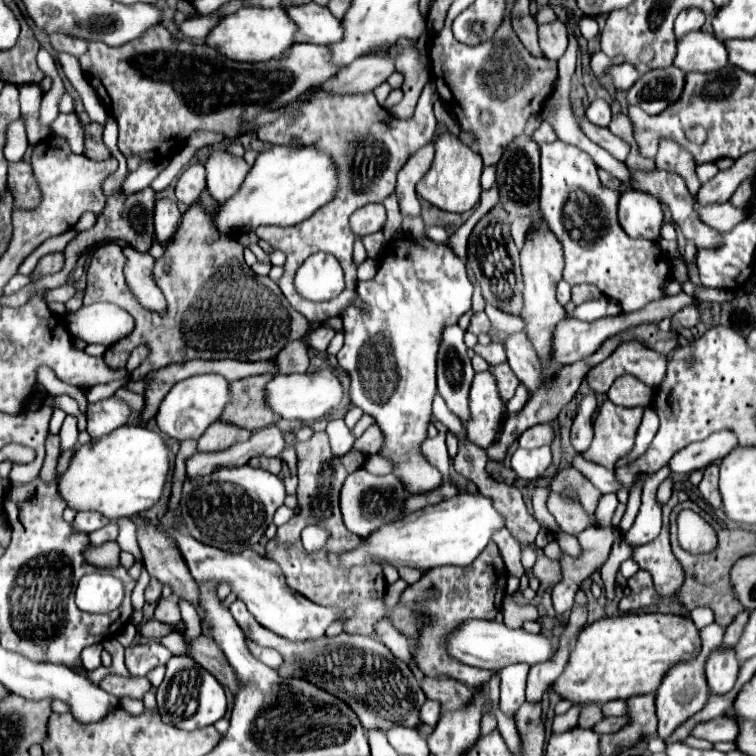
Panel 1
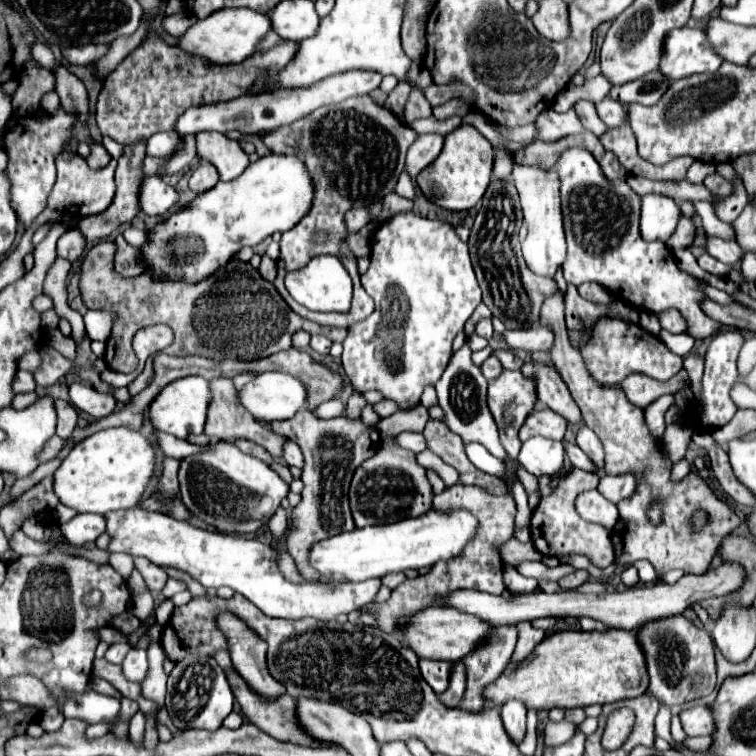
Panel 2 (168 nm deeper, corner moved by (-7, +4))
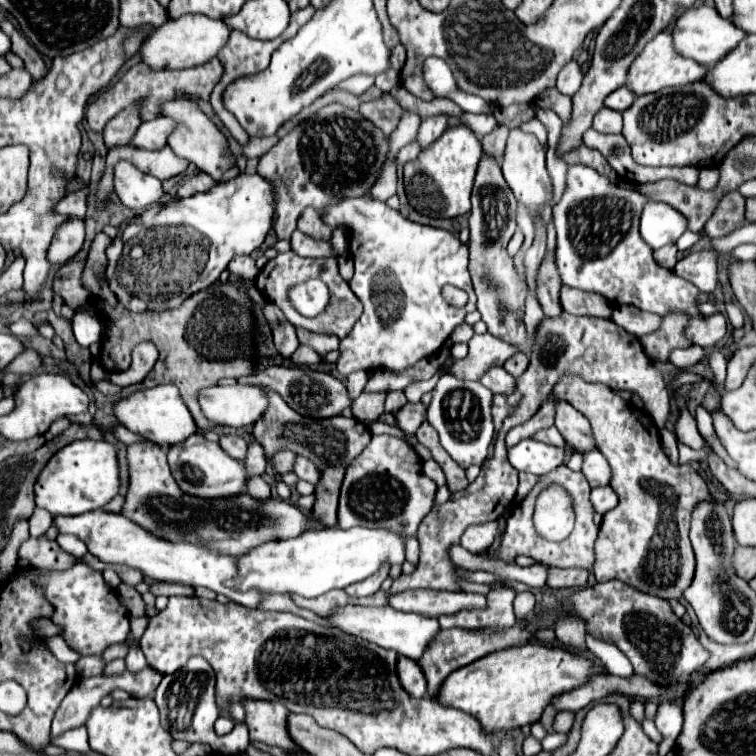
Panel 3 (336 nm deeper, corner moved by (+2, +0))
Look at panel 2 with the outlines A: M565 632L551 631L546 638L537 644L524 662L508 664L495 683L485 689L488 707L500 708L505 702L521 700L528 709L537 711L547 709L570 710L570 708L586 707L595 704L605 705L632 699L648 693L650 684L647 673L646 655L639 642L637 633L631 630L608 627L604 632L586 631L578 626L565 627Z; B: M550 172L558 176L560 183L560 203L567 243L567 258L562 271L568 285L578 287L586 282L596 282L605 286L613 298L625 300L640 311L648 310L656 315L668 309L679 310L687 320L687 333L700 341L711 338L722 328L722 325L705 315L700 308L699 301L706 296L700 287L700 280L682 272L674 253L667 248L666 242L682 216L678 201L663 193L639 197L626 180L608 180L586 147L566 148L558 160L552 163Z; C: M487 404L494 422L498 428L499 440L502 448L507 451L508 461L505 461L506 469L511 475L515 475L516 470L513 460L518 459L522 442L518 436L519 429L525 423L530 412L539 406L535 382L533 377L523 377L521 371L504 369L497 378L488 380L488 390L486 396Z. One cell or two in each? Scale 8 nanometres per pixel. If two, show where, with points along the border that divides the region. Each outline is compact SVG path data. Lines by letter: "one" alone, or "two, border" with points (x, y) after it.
A: one
B: two, border (640, 197), (640, 235), (646, 240), (659, 240), (665, 243)
C: one

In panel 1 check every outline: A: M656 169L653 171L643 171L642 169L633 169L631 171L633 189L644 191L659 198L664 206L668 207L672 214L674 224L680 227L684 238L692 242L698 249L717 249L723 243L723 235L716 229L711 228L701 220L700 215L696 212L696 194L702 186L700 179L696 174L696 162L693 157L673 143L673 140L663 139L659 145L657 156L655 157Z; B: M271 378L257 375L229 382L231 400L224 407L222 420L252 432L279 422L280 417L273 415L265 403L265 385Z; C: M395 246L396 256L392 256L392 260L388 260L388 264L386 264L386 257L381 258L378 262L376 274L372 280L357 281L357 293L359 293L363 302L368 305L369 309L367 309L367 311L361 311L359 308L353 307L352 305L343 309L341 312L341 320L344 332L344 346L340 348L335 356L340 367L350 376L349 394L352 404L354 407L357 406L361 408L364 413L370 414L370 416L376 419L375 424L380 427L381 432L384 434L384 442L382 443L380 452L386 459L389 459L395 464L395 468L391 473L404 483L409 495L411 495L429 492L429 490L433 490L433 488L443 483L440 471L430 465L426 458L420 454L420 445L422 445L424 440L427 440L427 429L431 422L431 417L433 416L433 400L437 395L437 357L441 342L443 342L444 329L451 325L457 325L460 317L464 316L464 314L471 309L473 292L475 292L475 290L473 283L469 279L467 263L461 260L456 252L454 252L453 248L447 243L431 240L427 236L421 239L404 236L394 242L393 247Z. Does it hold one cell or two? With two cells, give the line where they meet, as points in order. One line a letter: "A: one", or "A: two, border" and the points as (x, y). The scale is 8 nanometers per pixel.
A: two, border (656, 169), (676, 171), (685, 181), (687, 188), (695, 194)
B: one
C: one

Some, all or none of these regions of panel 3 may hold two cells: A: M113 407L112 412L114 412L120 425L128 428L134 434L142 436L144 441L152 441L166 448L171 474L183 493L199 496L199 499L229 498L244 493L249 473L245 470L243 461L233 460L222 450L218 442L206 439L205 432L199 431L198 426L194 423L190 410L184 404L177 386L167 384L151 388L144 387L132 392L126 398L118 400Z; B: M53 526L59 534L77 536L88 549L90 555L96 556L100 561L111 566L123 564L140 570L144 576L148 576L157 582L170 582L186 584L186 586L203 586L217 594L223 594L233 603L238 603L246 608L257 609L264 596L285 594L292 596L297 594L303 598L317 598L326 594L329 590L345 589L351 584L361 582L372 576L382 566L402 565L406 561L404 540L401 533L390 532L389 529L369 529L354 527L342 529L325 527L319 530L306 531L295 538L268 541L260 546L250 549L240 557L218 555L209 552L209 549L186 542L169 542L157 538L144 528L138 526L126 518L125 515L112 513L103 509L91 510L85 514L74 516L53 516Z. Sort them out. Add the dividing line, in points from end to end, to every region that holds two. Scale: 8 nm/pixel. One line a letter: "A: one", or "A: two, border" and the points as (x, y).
A: two, border (199, 431), (182, 440), (166, 448)
B: two, border (236, 557), (236, 575), (226, 583), (227, 585), (242, 592), (259, 590), (264, 595)

